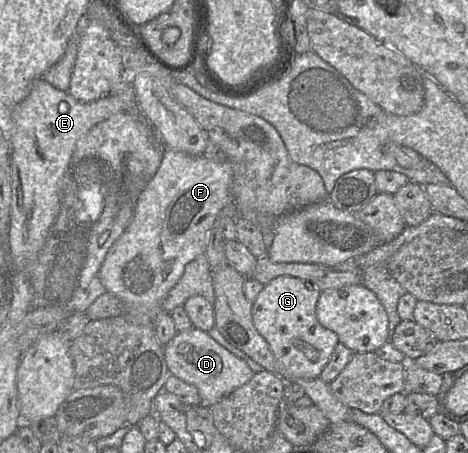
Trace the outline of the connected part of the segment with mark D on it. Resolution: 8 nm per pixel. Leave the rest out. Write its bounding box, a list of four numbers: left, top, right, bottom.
[163,327,254,407]

